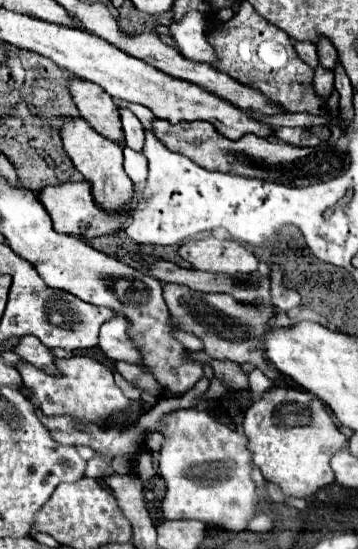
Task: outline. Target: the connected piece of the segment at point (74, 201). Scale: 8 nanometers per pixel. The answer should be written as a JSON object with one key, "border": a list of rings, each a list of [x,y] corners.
{"border":[[[63,182],[57,186],[45,186],[37,194],[39,202],[45,206],[53,220],[53,230],[61,234],[71,234],[71,236],[85,236],[85,238],[95,238],[103,234],[113,234],[119,232],[125,222],[127,214],[105,214],[93,200],[91,196],[91,186],[87,182]]]}

